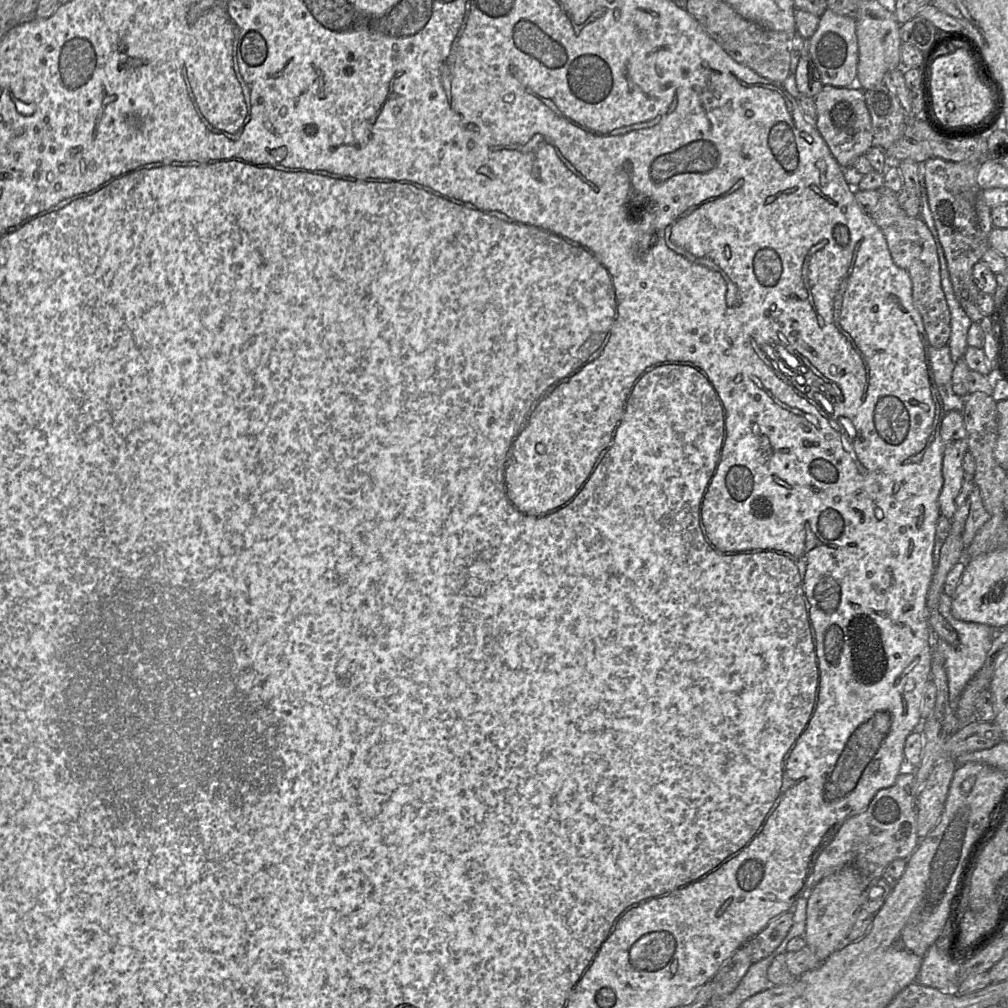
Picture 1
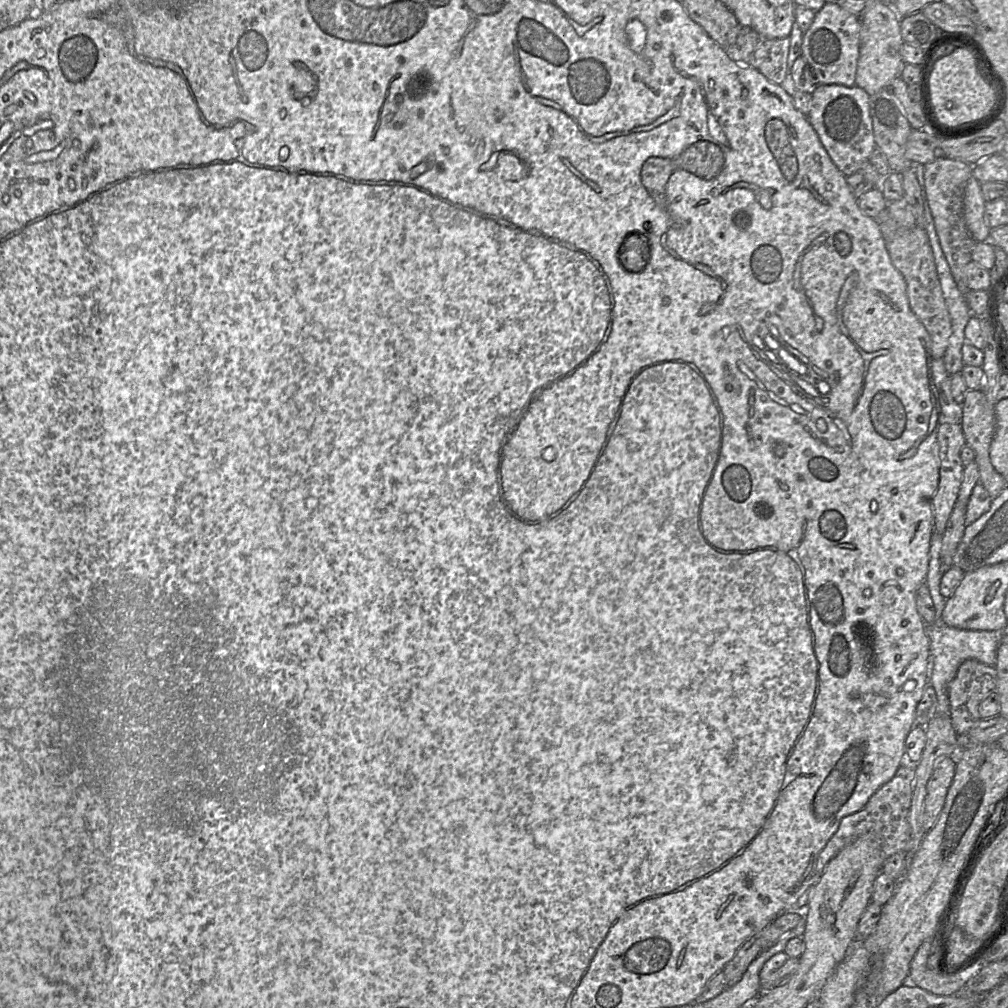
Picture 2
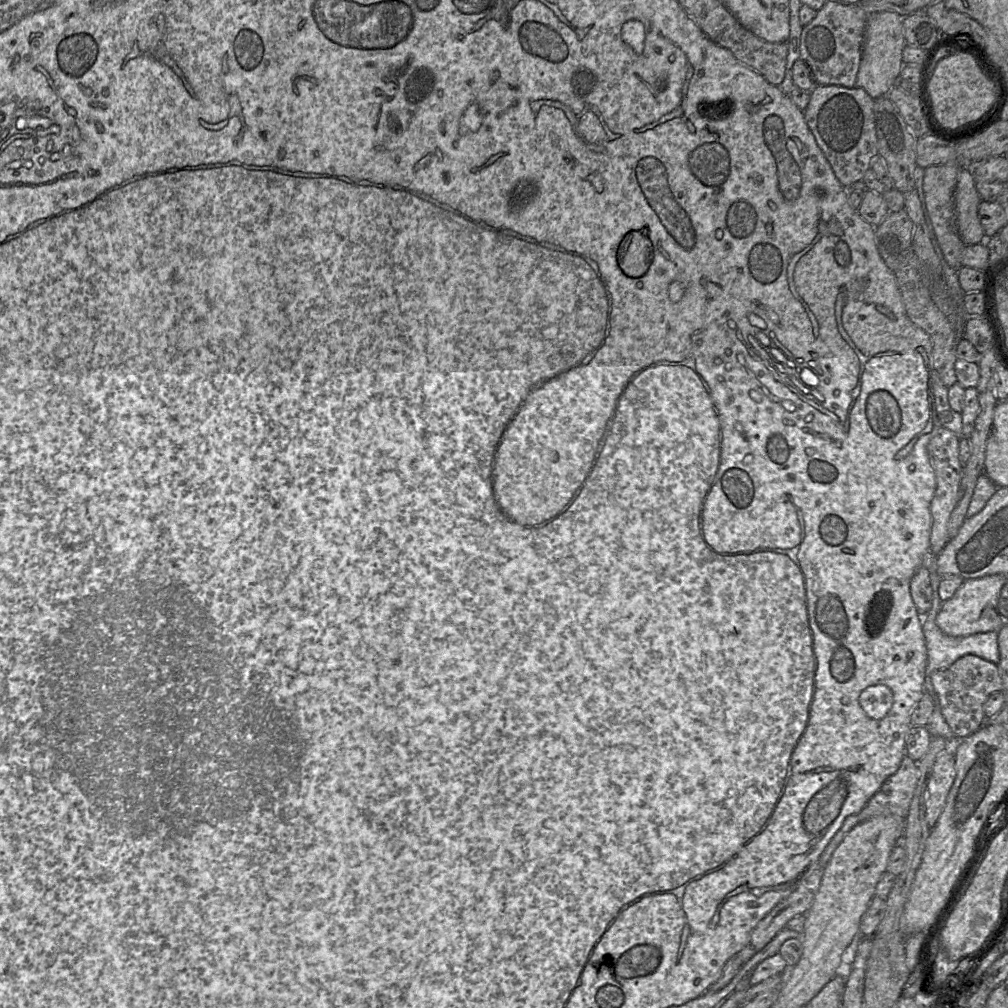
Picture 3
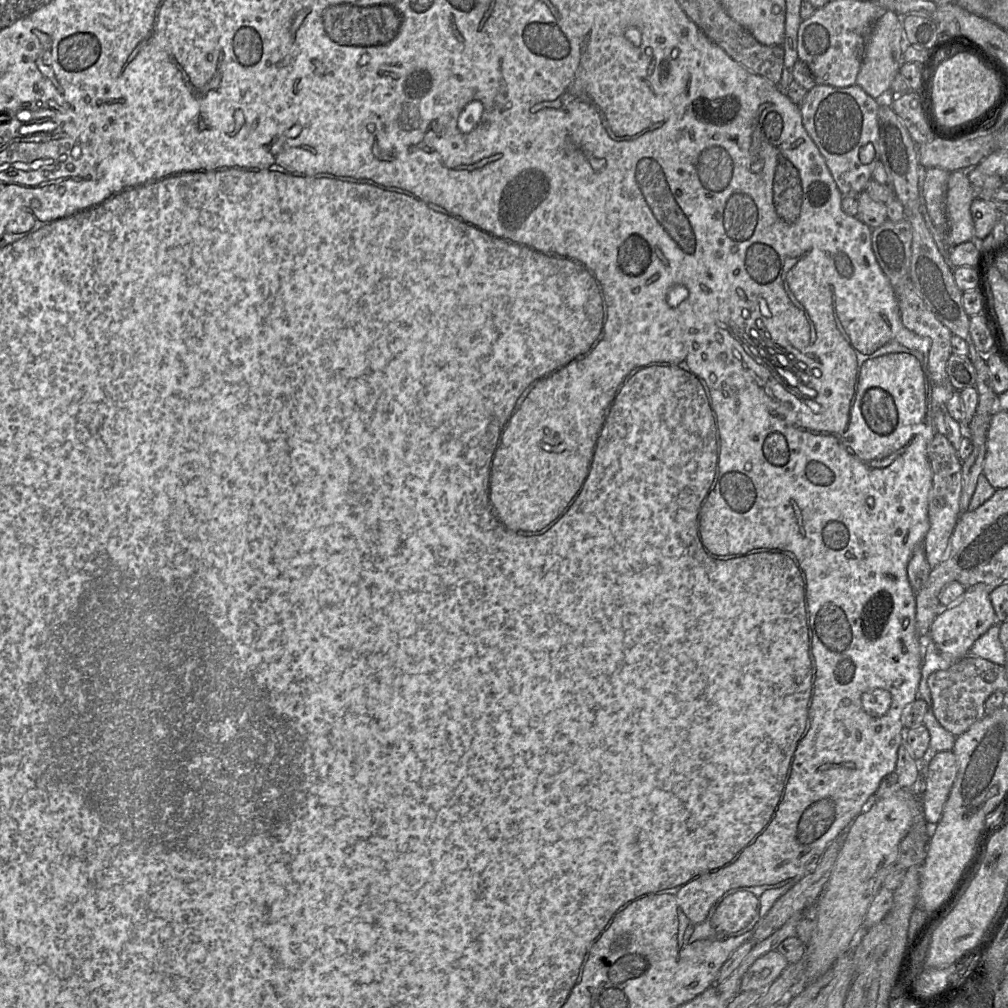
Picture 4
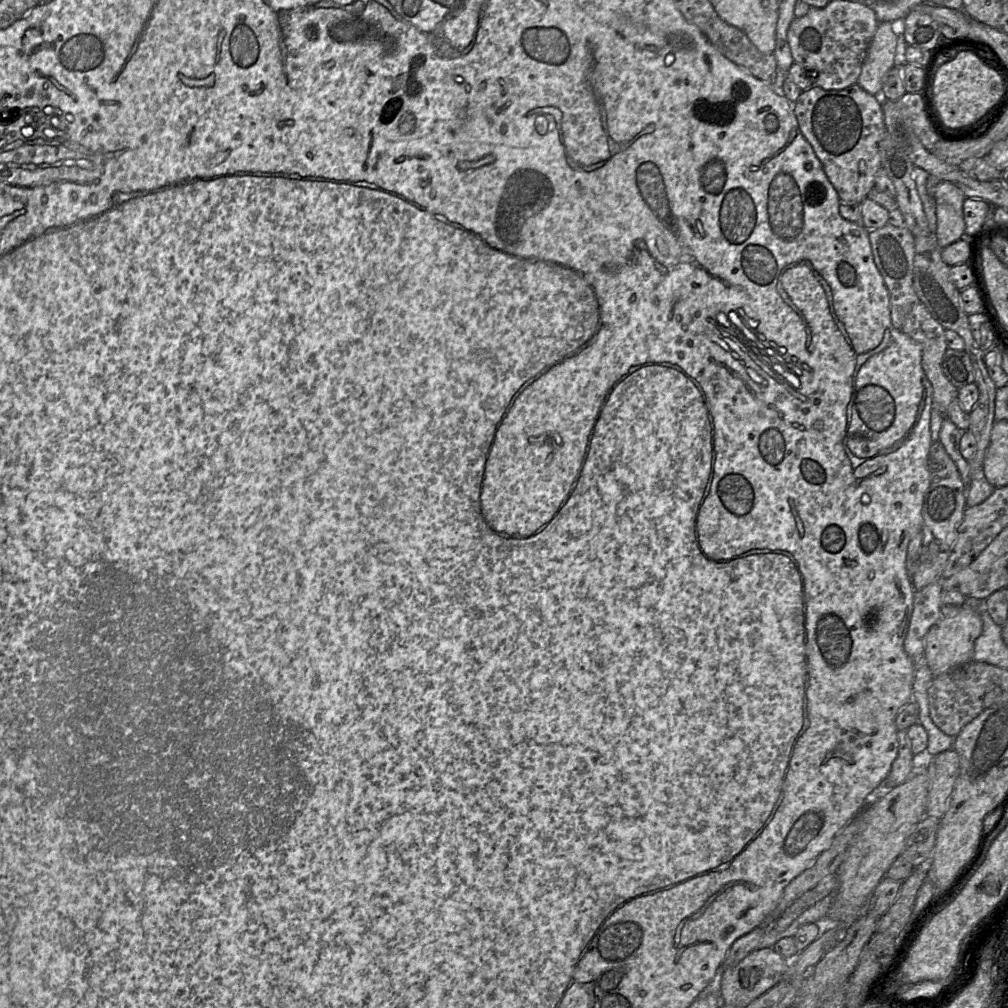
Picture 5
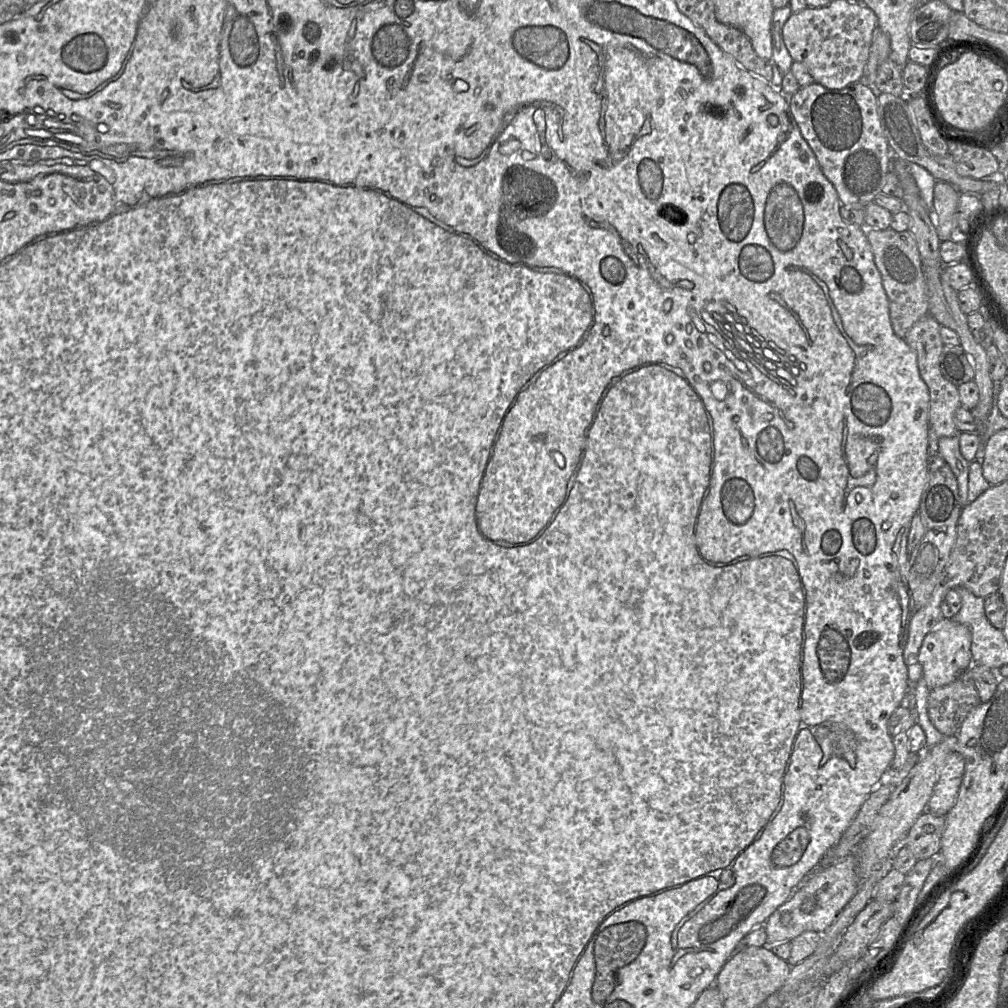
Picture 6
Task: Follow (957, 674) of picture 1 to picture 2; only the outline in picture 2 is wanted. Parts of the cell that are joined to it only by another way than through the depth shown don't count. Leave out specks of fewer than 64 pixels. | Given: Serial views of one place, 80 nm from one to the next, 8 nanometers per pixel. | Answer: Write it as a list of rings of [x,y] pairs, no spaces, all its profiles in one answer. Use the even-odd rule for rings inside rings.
[[[936,613],[935,622],[926,624],[926,634],[929,637],[929,649],[933,658],[929,684],[936,691],[937,715],[950,715],[948,687],[956,676],[959,666],[967,659],[975,659],[995,666],[997,649],[1000,645],[1000,631],[963,630],[949,627],[942,620],[942,613]]]

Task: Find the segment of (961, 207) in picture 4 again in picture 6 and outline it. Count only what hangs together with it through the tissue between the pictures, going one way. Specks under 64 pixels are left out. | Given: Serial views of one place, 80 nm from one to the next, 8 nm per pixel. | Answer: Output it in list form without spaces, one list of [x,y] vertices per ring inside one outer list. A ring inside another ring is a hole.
[[[936,181],[933,191],[933,211],[930,220],[941,242],[950,240],[957,228],[956,211],[960,192],[951,184]]]

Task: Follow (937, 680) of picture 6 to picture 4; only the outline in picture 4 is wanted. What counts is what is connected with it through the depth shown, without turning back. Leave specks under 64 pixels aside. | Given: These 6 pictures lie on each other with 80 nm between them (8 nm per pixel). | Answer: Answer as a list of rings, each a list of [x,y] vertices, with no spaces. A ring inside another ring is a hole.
[[[983,583],[966,588],[960,598],[937,615],[931,625],[929,637],[939,651],[960,660],[969,654],[972,645],[980,636],[991,626],[999,623],[990,600],[990,593],[994,588],[996,587],[990,587]]]

